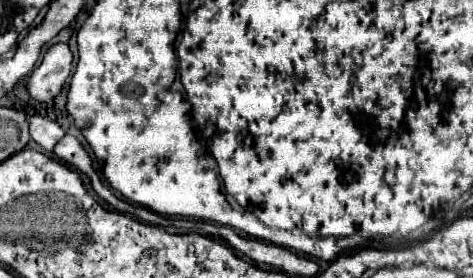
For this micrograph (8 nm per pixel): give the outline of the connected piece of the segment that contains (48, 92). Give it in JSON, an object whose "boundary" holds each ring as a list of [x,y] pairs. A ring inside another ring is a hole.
{"boundary":[[[55,43],[47,49],[41,65],[31,73],[27,89],[37,101],[53,99],[65,85],[73,65],[73,53],[67,43]]]}

